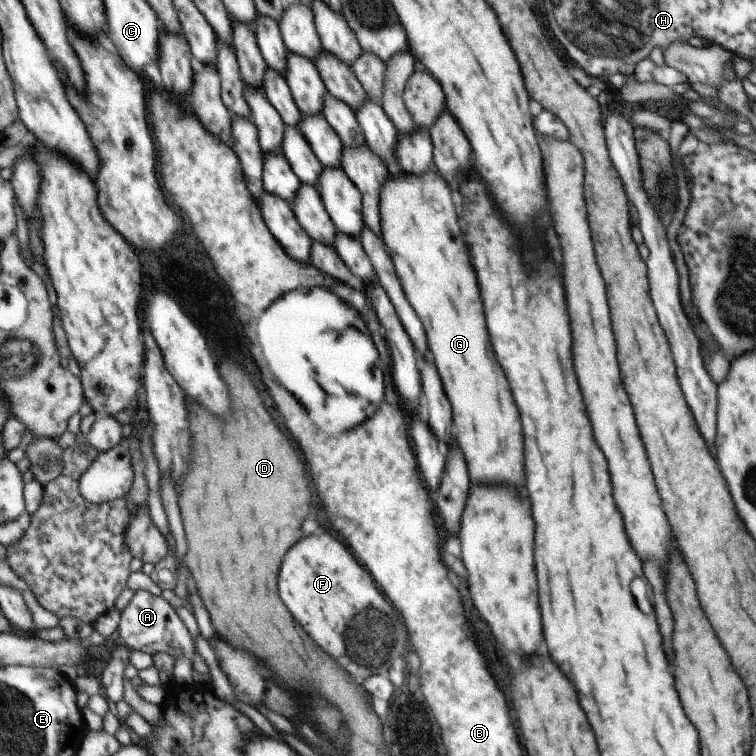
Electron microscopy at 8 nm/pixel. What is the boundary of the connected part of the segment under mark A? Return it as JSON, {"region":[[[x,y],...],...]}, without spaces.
{"region":[[[147,590],[136,591],[120,614],[120,623],[117,628],[120,641],[124,642],[131,650],[142,651],[151,656],[166,653],[175,656],[175,658],[187,657],[192,662],[195,652],[198,651],[187,624],[181,620],[179,615],[165,598],[155,596]]]}

